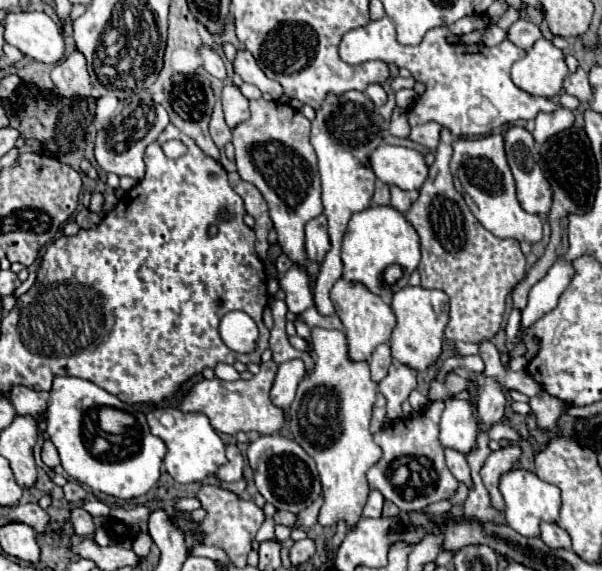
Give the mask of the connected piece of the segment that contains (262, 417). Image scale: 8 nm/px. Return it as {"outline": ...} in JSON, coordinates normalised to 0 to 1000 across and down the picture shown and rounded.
{"outline":[[[455,630],[432,637],[432,651],[415,662],[415,665],[392,665],[392,669],[372,669],[365,662],[352,662],[352,665],[332,665],[329,673],[322,673],[312,690],[302,697],[302,704],[296,708],[296,715],[302,722],[336,722],[346,729],[352,750],[359,757],[375,757],[375,760],[392,760],[399,753],[405,757],[432,757],[432,760],[458,760],[468,743],[472,743],[472,722],[465,722],[465,715],[458,715],[449,704],[449,680],[458,658],[462,637]]]}

